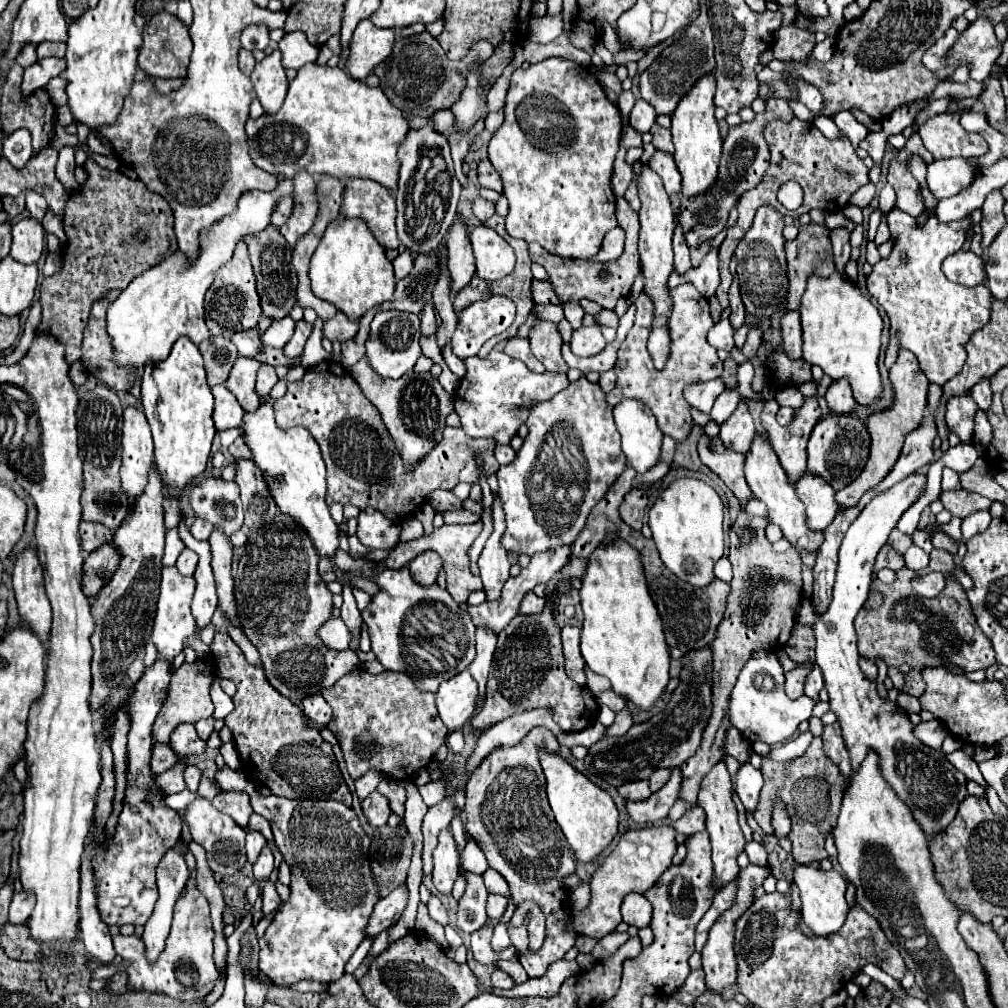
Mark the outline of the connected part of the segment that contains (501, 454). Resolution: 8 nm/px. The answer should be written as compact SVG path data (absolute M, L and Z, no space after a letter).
M498 443L496 449L494 449L494 455L496 455L496 459L498 459L500 465L506 465L506 463L514 461L516 451L514 451L510 445L500 445L500 443Z

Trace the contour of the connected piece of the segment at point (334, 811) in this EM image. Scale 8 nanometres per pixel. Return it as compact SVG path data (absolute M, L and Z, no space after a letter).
M230 767L218 769L216 781L222 785L222 791L248 793L254 813L258 813L270 821L272 831L274 831L274 843L292 873L290 895L286 901L280 903L264 937L258 941L260 943L258 967L276 985L282 985L282 987L288 987L302 979L320 981L320 983L338 981L344 975L344 965L348 963L350 955L356 951L356 947L364 939L366 921L370 919L370 913L374 911L374 905L380 899L378 883L374 881L374 875L370 873L370 861L368 861L370 837L364 833L364 829L358 821L358 815L340 801L330 801L330 805L326 803L324 809L320 807L320 803L314 803L308 809L308 813L304 813L298 807L300 801L290 801L286 797L276 797L276 795L263 797L253 791L255 785L250 777L246 777L244 771L232 771Z

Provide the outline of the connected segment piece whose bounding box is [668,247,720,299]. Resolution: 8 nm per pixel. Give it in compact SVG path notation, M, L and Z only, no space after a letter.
M718 247L710 249L710 253L704 257L704 261L700 263L698 269L692 269L690 273L682 275L678 271L674 271L670 275L670 289L674 289L680 283L692 283L706 299L710 299L720 283L720 275L718 275Z

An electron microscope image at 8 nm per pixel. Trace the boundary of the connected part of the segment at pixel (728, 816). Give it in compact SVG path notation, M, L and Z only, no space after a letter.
M716 763L712 771L704 777L700 793L698 793L698 805L706 811L706 829L712 839L712 861L714 861L714 875L716 879L712 881L714 889L726 887L740 871L736 857L744 851L746 839L742 835L742 829L738 825L738 809L732 799L732 783L730 783L730 773L726 769L726 763Z

